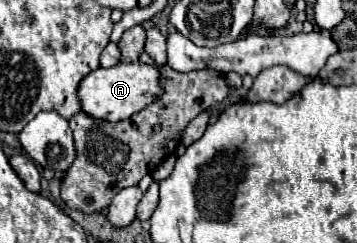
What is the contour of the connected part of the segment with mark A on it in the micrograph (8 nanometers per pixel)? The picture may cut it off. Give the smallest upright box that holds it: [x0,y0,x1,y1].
[77,63,161,123]

